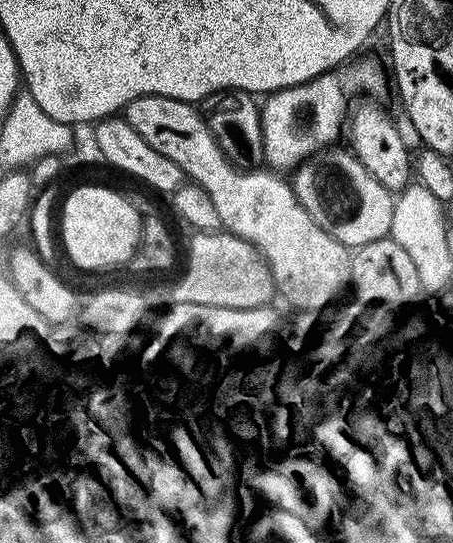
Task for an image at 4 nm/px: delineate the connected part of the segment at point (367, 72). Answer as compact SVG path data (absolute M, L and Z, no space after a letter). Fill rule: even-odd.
M358 59L348 62L342 69L327 71L310 79L308 83L286 87L266 96L267 104L264 102L261 107L263 157L272 168L294 169L324 149L338 144L335 142L339 135L341 139L349 115L349 102L343 91L383 91L387 85L389 87L388 76L383 76L381 64L371 59Z

